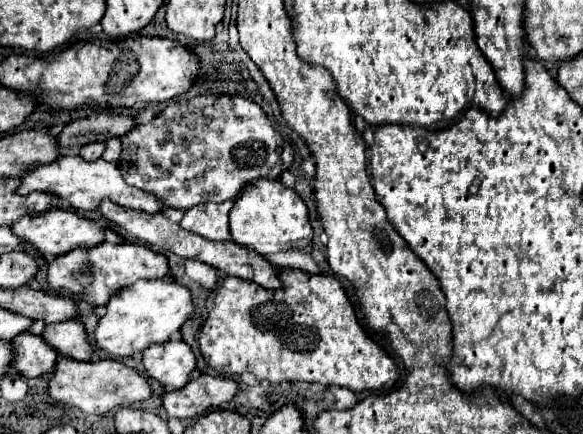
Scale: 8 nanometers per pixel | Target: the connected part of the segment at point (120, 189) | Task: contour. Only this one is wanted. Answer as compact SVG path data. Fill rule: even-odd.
M60 156L56 162L52 162L48 166L40 166L36 170L32 170L30 174L26 174L22 178L22 186L20 186L18 194L30 194L34 190L54 194L54 196L62 198L64 202L70 202L70 206L76 210L96 210L104 198L112 200L118 206L142 210L148 214L158 214L158 212L166 210L166 204L160 202L154 194L126 184L120 174L118 164L110 164L106 160L86 162L80 156Z

